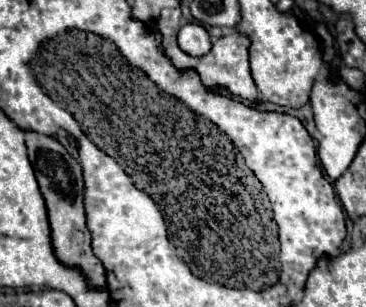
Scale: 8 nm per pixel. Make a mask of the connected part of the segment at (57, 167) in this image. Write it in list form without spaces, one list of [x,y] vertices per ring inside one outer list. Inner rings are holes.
[[[25,132],[25,144],[29,150],[29,160],[33,162],[35,168],[41,194],[47,202],[51,238],[53,238],[53,248],[57,258],[67,266],[79,266],[91,286],[105,286],[105,270],[99,258],[95,258],[91,252],[91,234],[85,226],[81,166],[77,164],[75,158],[69,156],[69,152],[57,142],[55,136]]]

